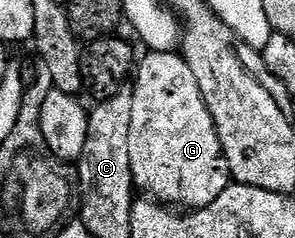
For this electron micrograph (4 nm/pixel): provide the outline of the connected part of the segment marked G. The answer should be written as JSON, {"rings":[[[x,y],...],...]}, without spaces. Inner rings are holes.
{"rings":[[[148,51],[139,60],[134,72],[134,88],[132,100],[134,101],[134,113],[130,113],[130,169],[132,170],[132,182],[141,192],[147,193],[151,198],[165,205],[179,205],[184,209],[195,209],[210,205],[228,186],[230,186],[230,176],[228,174],[228,162],[224,156],[224,150],[218,137],[218,129],[214,125],[214,117],[210,117],[210,109],[202,97],[202,89],[198,89],[198,77],[194,77],[194,69],[184,60],[183,54],[176,51]]]}

